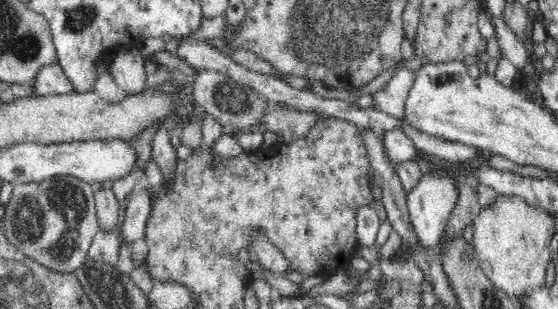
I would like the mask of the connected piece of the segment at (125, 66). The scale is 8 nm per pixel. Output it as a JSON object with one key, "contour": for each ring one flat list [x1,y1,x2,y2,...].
{"contour":[[137,49,119,50,114,57,109,74,124,95,136,95,147,90,144,63,141,51]]}

